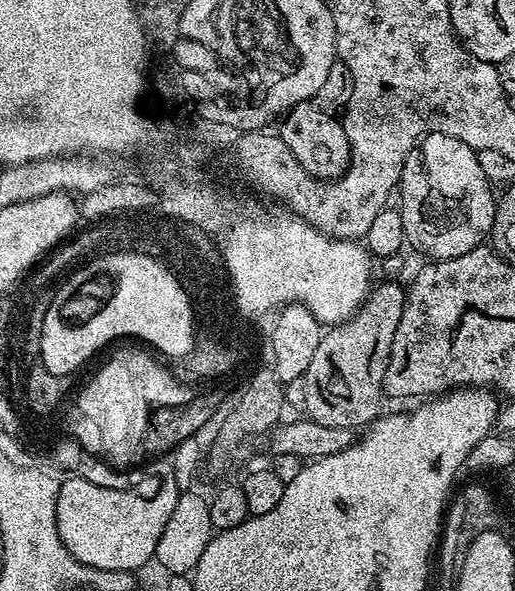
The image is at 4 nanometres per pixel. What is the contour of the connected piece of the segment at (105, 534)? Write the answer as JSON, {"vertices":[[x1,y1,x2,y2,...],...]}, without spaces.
{"vertices":[[78,475,68,476,59,487,57,495,57,531,61,535,61,543,81,563,89,567,97,567,105,571,129,571,135,573,142,565,152,564,157,543,165,531,165,523,177,504,181,485,171,485,167,481,167,489,155,497,155,501,139,501,139,497,131,497,129,490,111,490,107,486,99,486,92,478]]}

